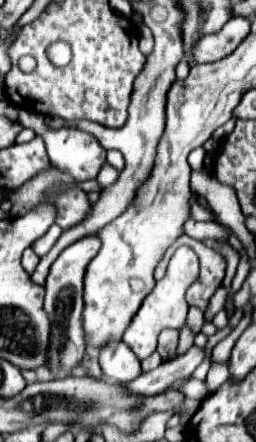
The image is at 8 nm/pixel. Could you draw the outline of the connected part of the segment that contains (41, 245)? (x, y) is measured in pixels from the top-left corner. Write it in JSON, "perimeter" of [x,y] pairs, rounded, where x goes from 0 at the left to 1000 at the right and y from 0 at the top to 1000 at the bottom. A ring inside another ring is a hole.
{"perimeter":[[[207,507],[207,511],[199,511],[199,516],[160,534],[160,538],[145,538],[145,543],[129,548],[129,557],[121,557],[121,561],[129,561],[129,570],[137,570],[145,579],[184,575],[184,570],[199,566],[199,557],[223,548],[223,538],[230,538],[230,529],[238,529],[238,525],[246,525],[246,520],[238,520],[230,511],[215,511],[215,507]]]}

